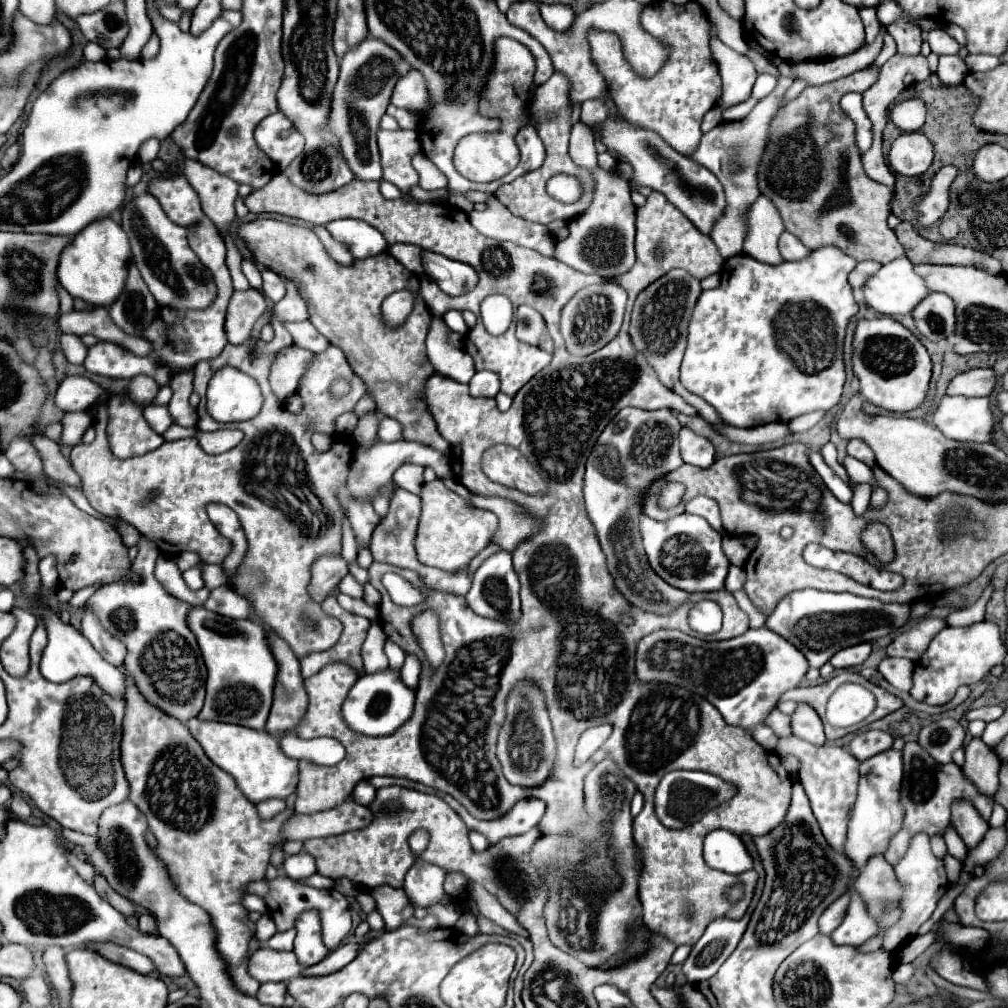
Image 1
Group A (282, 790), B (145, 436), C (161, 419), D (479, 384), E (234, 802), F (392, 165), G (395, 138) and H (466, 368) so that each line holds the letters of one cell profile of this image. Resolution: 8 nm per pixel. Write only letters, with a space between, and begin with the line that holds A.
A
B
C
D
E
F G
H

